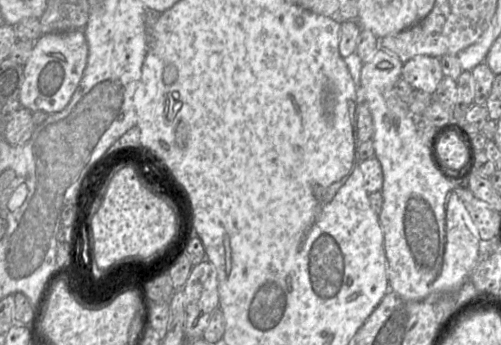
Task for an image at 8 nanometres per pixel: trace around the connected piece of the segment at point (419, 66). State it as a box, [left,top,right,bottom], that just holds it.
[401,55,444,95]

